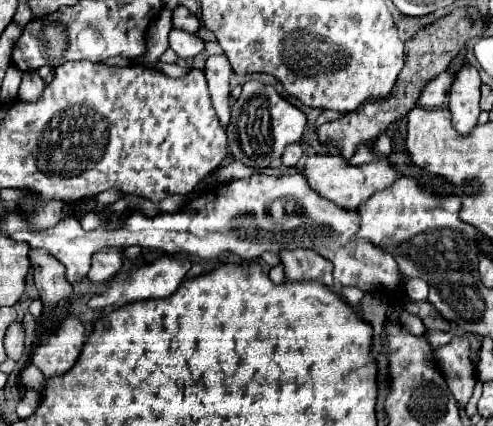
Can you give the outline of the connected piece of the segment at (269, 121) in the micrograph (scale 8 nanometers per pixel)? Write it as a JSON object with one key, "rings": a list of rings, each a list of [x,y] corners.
{"rings":[[[259,80],[243,84],[243,92],[231,108],[231,122],[227,126],[229,150],[235,160],[251,168],[267,168],[271,160],[279,158],[291,142],[299,142],[305,128],[305,114],[277,94],[273,86],[265,86]]]}

